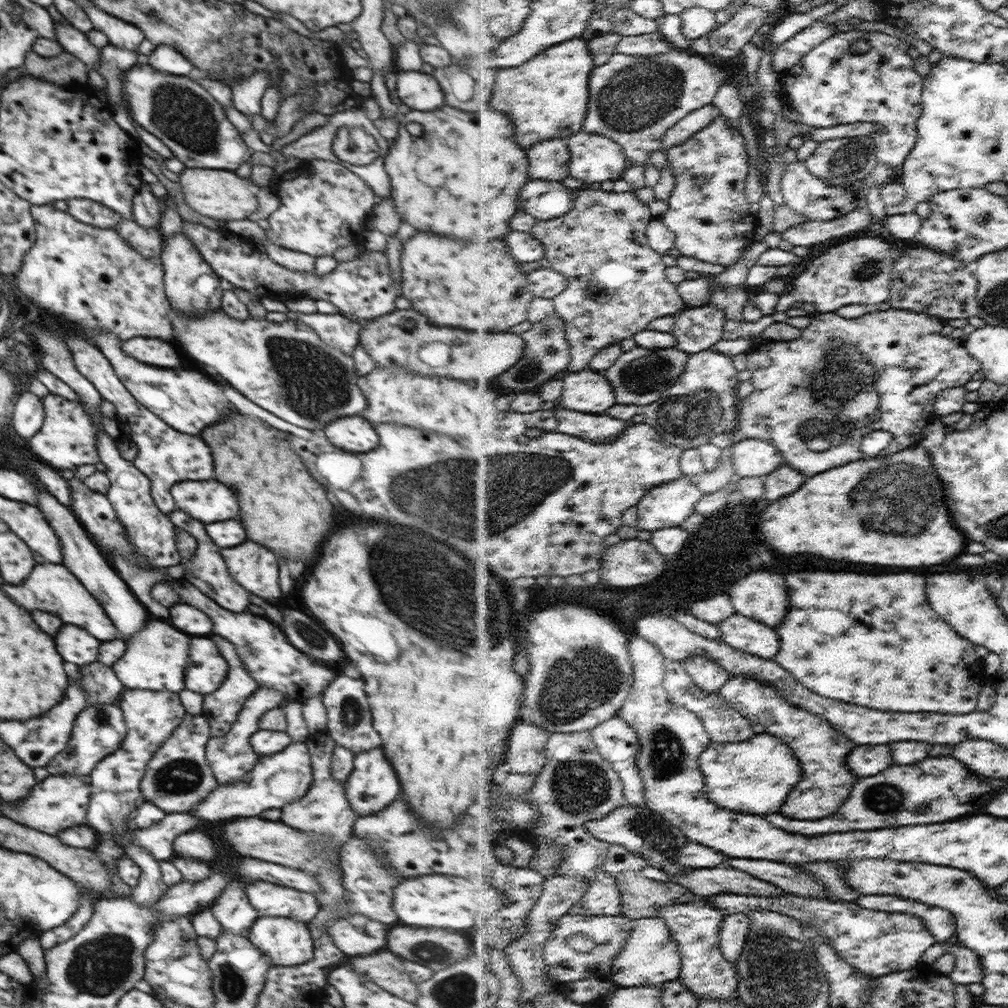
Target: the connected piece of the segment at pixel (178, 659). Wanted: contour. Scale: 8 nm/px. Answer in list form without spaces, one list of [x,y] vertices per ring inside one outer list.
[[[152,618],[152,620],[154,622],[147,622],[138,634],[125,640],[128,648],[124,656],[112,664],[112,668],[126,689],[179,693],[185,689],[184,675],[188,664],[190,636],[186,636],[177,628],[172,628],[170,624],[156,622],[159,620],[157,618]]]

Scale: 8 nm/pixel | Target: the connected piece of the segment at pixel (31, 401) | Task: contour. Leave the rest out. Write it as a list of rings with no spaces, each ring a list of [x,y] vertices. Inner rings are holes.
[[[23,388],[12,408],[12,428],[22,438],[30,438],[40,431],[45,420],[43,399]]]

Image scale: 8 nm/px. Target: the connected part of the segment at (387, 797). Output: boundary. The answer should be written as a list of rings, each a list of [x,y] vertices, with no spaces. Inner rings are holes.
[[[381,747],[355,755],[353,769],[345,785],[345,793],[351,809],[359,816],[370,816],[380,812],[396,800],[396,796],[400,794],[400,784],[396,772],[392,770],[392,764],[385,757]]]

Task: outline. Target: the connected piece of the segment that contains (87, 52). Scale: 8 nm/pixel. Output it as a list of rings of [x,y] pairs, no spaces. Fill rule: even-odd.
[[[54,22],[54,25],[57,42],[64,46],[70,54],[78,56],[88,66],[94,66],[98,62],[100,48],[94,48],[94,45],[86,40],[86,36],[82,32],[78,32],[76,28],[70,26],[70,23],[58,23],[56,25]]]

